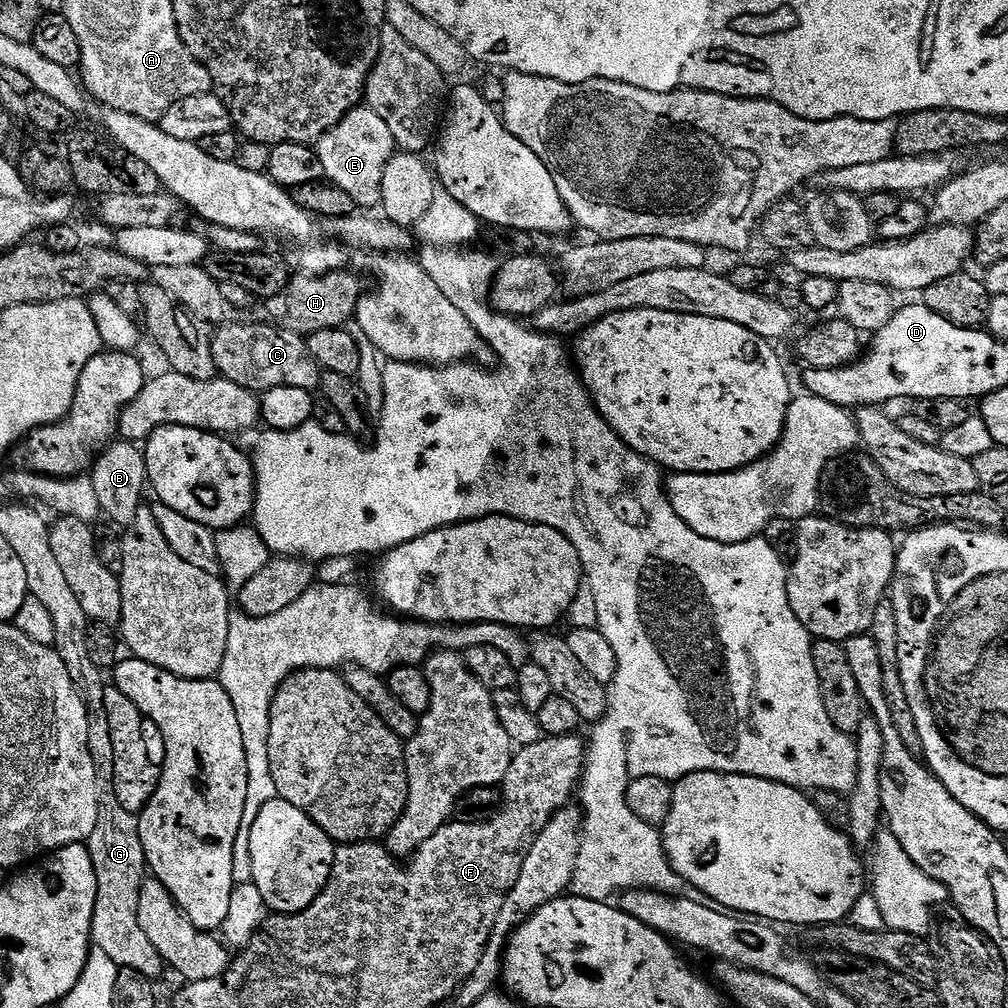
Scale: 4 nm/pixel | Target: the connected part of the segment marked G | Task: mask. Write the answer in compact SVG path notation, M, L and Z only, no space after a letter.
M109 795L103 801L98 826L94 826L94 834L90 834L86 847L96 871L96 901L92 903L93 945L100 948L102 954L107 954L115 962L117 968L138 970L138 974L142 974L147 980L159 981L159 976L166 972L164 959L158 954L158 950L154 950L154 942L150 942L150 938L146 938L142 925L138 923L138 898L140 897L140 888L146 879L139 819L133 813L122 810L118 798Z

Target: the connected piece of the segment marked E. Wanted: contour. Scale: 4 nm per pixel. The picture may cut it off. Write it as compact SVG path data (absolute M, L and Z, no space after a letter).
M367 106L347 112L335 126L316 143L319 161L322 162L325 179L346 191L354 198L357 209L372 210L381 203L383 171L397 151L396 139L390 134L390 126Z

